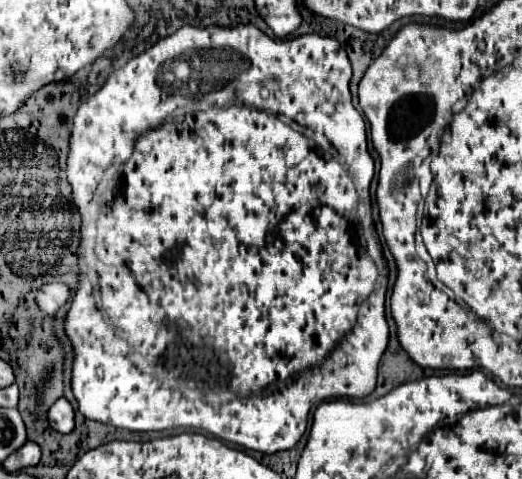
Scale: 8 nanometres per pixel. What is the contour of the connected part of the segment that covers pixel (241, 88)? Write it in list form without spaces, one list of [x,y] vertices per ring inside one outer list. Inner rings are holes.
[[[238,24],[234,28],[186,26],[180,28],[176,34],[162,38],[144,54],[132,58],[126,66],[114,70],[108,76],[106,84],[100,88],[100,92],[96,92],[88,102],[80,106],[74,118],[74,136],[70,140],[68,154],[68,180],[74,190],[74,202],[78,204],[78,211],[82,214],[78,247],[80,288],[66,316],[66,334],[72,340],[76,352],[72,370],[72,392],[78,400],[78,410],[88,420],[138,432],[166,428],[200,428],[224,443],[236,442],[233,445],[238,444],[245,450],[274,454],[280,450],[290,450],[302,438],[302,434],[306,432],[308,412],[320,402],[330,398],[360,400],[374,390],[378,362],[388,344],[388,324],[384,318],[386,288],[374,286],[378,278],[378,268],[368,258],[364,240],[358,238],[356,242],[356,204],[358,196],[360,204],[362,200],[364,204],[370,204],[368,193],[375,174],[375,165],[372,156],[368,154],[366,124],[358,110],[352,106],[352,96],[348,88],[350,76],[352,68],[348,54],[334,38],[306,34],[290,40],[272,40],[252,24]],[[305,128],[312,134],[324,134],[324,138],[330,142],[330,146],[338,150],[340,160],[348,168],[344,168],[338,160],[326,154],[312,138],[304,136]],[[114,158],[126,162],[118,172],[114,172],[118,174],[114,178],[116,182],[100,200],[100,204],[104,204],[106,208],[100,212],[98,224],[96,216],[96,220],[90,220],[86,226],[86,204],[93,198],[98,182],[102,180],[106,168],[112,164]],[[92,235],[98,235],[96,245],[90,243]],[[92,250],[94,258],[88,258]]]

